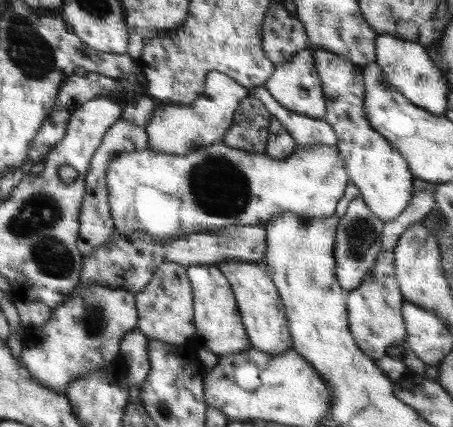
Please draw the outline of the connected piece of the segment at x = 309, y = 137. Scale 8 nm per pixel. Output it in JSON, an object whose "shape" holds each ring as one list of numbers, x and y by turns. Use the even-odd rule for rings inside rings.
{"shape":[[264,85,249,88,249,95,259,98,265,104,267,111,287,128,287,132,295,140,296,149,317,144,337,145,339,137,328,120,315,118,283,106,277,102,277,98,271,96]]}

